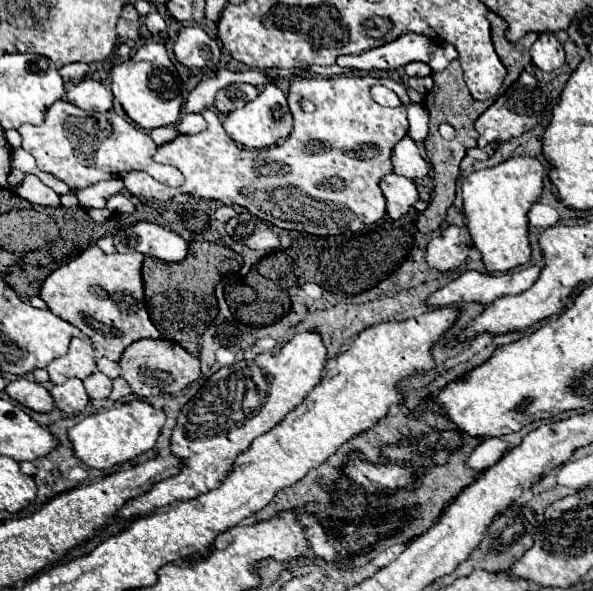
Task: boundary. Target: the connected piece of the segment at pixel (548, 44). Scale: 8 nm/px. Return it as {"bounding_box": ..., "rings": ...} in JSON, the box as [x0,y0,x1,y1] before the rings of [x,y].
{"bounding_box":[531,33,565,71],"rings":[[[541,33],[531,47],[531,59],[541,71],[555,71],[565,63],[563,45],[557,41],[555,33]]]}

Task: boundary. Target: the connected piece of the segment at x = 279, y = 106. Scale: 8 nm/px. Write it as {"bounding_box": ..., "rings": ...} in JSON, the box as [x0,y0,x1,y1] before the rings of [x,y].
{"bounding_box":[223,83,293,149],"rings":[[[273,83],[267,85],[267,89],[263,89],[255,101],[247,103],[243,109],[231,111],[223,121],[223,129],[239,147],[245,149],[265,149],[275,145],[281,137],[287,137],[293,129],[293,117],[285,93]]]}

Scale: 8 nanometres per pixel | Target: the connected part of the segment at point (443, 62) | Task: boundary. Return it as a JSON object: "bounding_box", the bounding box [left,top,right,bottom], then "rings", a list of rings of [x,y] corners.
{"bounding_box":[428,41,457,73],"rings":[[[443,41],[437,45],[437,49],[433,53],[428,65],[435,73],[441,73],[441,71],[447,69],[447,65],[449,65],[453,59],[457,59],[455,47]]]}

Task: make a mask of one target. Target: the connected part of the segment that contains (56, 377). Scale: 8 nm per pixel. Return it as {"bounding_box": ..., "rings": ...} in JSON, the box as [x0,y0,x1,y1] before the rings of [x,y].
{"bounding_box":[47,339,97,383],"rings":[[[73,339],[71,345],[69,345],[67,355],[57,357],[55,361],[51,361],[47,365],[47,371],[49,371],[49,379],[53,383],[63,383],[69,377],[87,379],[91,373],[97,371],[95,349],[93,349],[91,341],[87,341],[87,339]]]}

